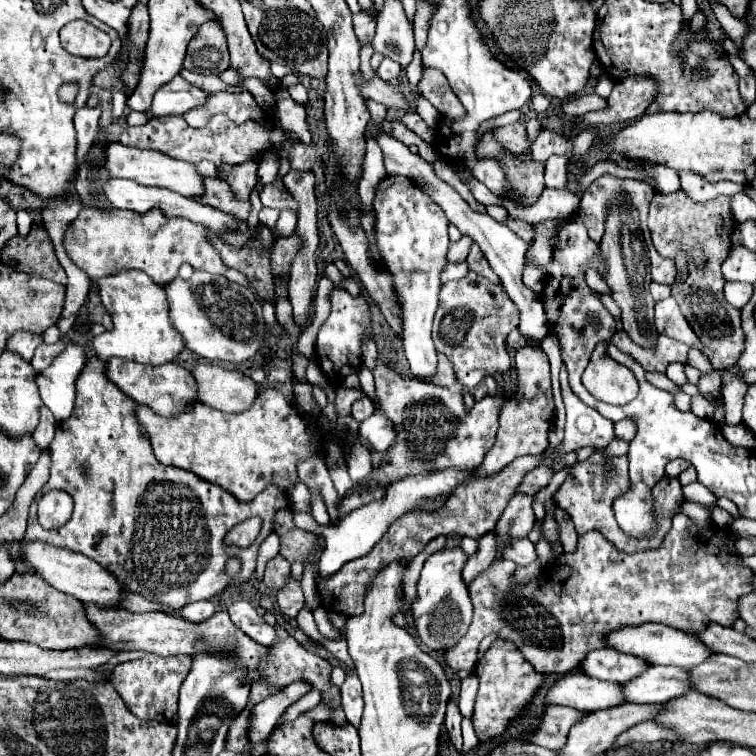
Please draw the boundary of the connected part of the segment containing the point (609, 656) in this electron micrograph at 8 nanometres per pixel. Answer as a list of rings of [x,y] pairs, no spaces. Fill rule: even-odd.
[[[615,649],[591,651],[587,659],[581,663],[581,671],[585,675],[603,681],[615,681],[615,683],[631,681],[639,677],[647,667],[649,663],[645,659]]]

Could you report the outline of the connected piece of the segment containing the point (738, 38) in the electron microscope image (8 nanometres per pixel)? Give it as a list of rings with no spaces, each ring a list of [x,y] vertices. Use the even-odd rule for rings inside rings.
[[[711,5],[711,9],[713,9],[717,21],[721,23],[723,31],[727,33],[727,37],[729,37],[737,47],[741,47],[741,45],[743,45],[743,37],[747,35],[747,31],[751,29],[751,25],[745,23],[745,21],[735,19],[735,17],[729,13],[729,9],[723,7],[723,5],[721,5],[721,7],[719,7],[719,5]]]

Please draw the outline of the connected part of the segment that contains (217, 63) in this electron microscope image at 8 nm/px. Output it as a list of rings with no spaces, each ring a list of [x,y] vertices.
[[[217,21],[203,23],[189,43],[185,69],[199,75],[219,75],[229,69],[229,65],[231,61],[225,31]]]

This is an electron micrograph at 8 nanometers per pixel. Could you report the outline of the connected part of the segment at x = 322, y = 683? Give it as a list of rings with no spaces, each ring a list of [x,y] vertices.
[[[277,625],[277,635],[279,635],[279,641],[277,641],[275,647],[269,649],[269,653],[271,653],[271,655],[267,657],[269,661],[263,663],[263,667],[261,667],[261,671],[263,671],[263,681],[261,681],[261,683],[255,683],[253,689],[251,689],[251,701],[253,701],[253,703],[259,703],[259,701],[263,701],[263,699],[269,697],[269,695],[279,693],[283,687],[287,687],[287,685],[293,683],[293,681],[307,681],[307,683],[311,683],[315,689],[323,691],[323,701],[333,707],[333,719],[331,719],[331,721],[333,721],[335,725],[347,723],[347,721],[345,721],[345,713],[343,713],[343,709],[341,709],[339,689],[337,689],[337,687],[331,687],[331,683],[329,683],[331,665],[329,665],[325,659],[321,659],[319,655],[315,655],[315,653],[303,649],[303,647],[301,647],[283,627],[279,627],[279,625]]]

